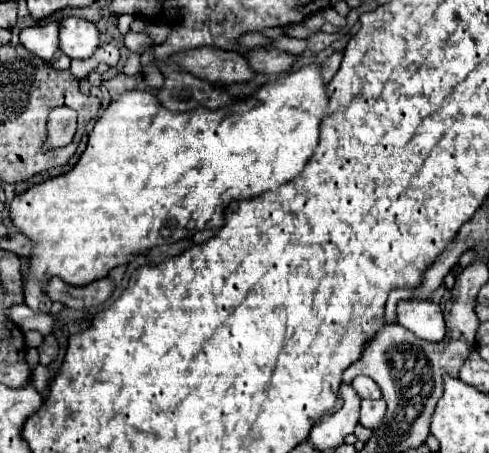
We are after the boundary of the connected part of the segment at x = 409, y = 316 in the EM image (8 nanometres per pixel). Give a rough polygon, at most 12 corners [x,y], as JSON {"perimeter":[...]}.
{"perimeter":[[401,300],[397,324],[429,342],[445,338],[443,312],[429,300]]}

